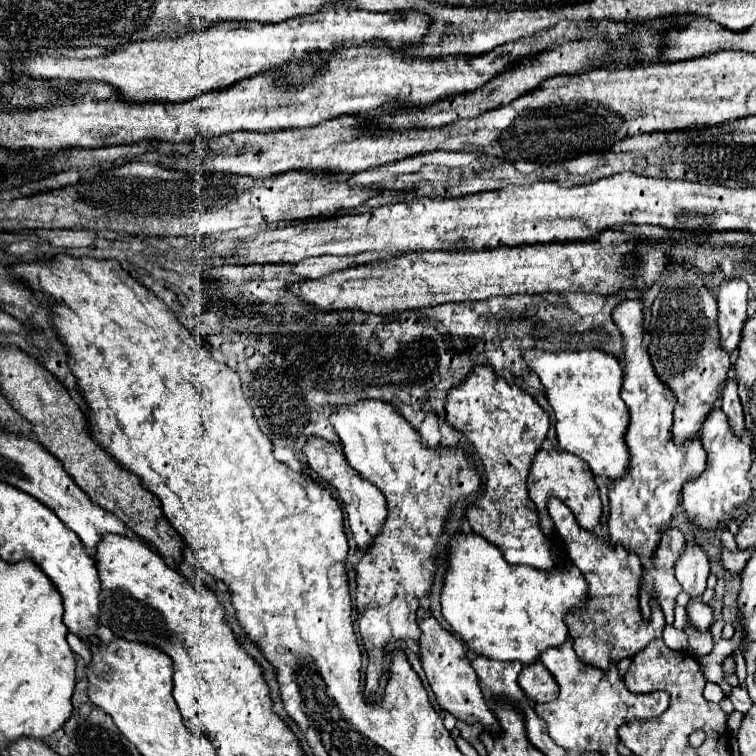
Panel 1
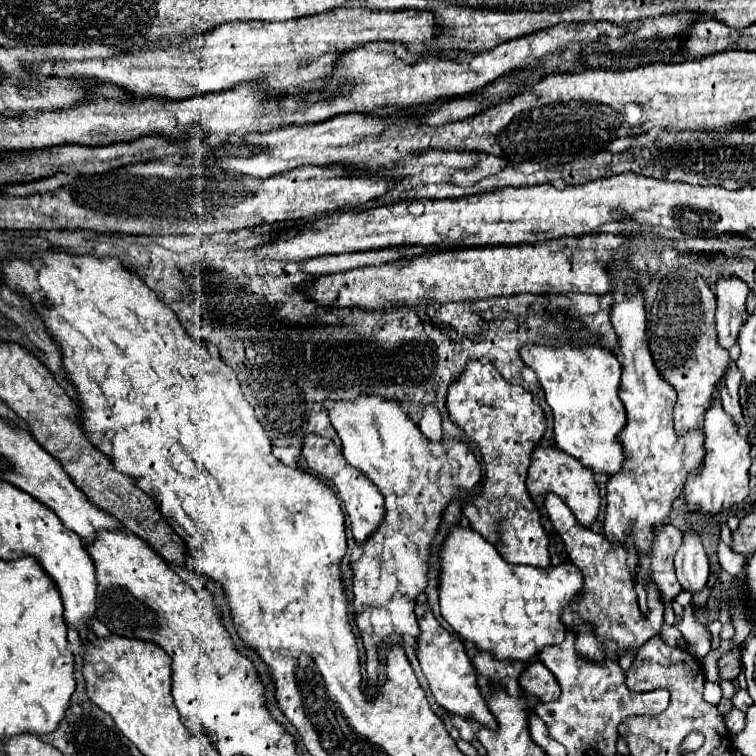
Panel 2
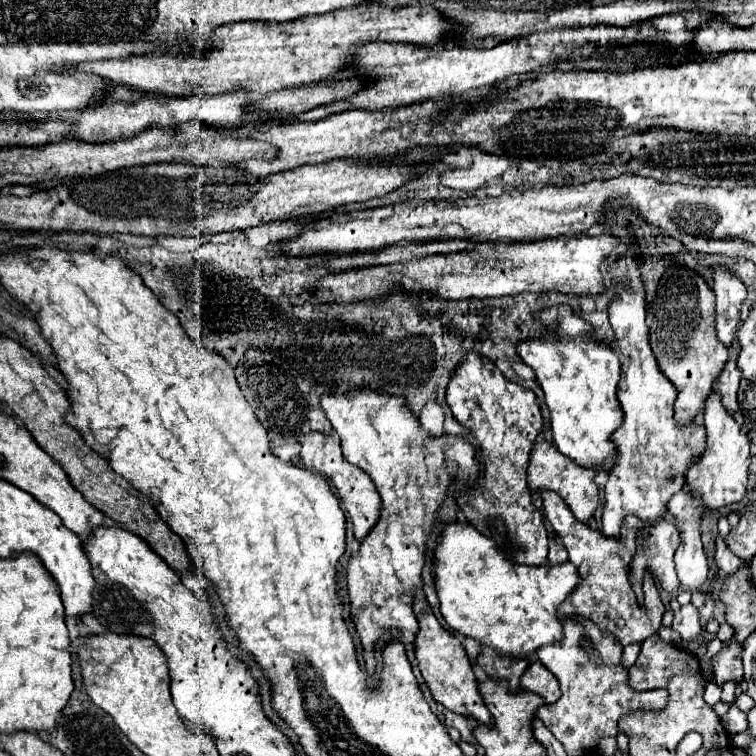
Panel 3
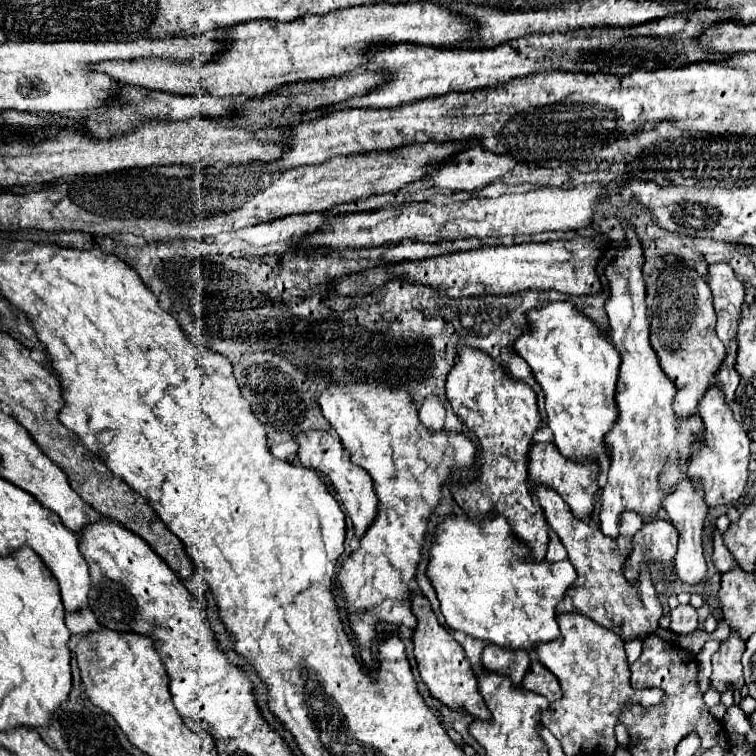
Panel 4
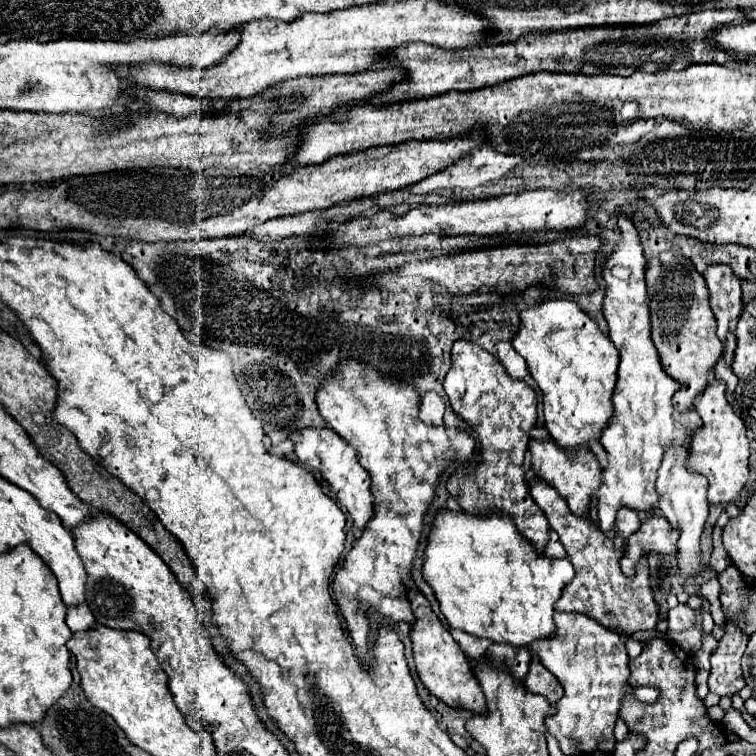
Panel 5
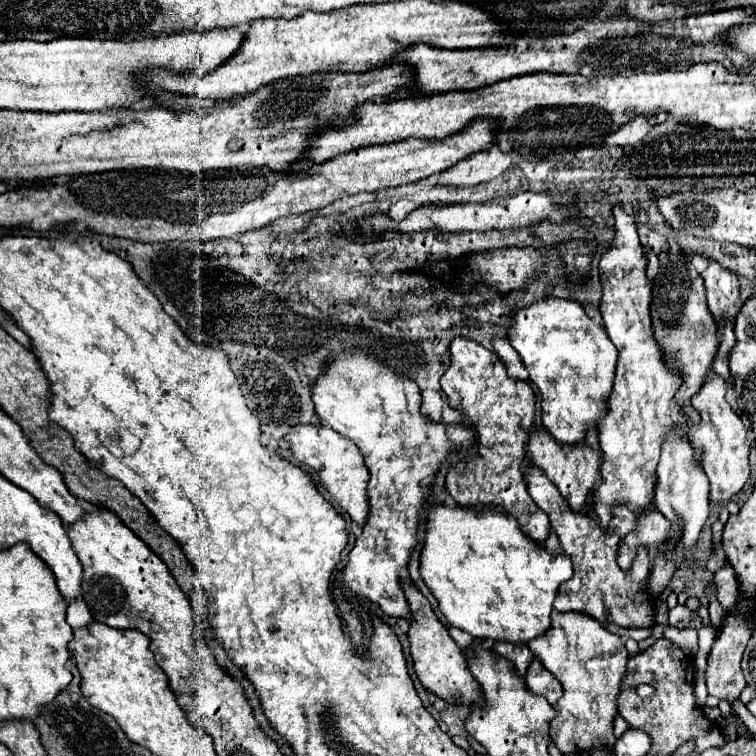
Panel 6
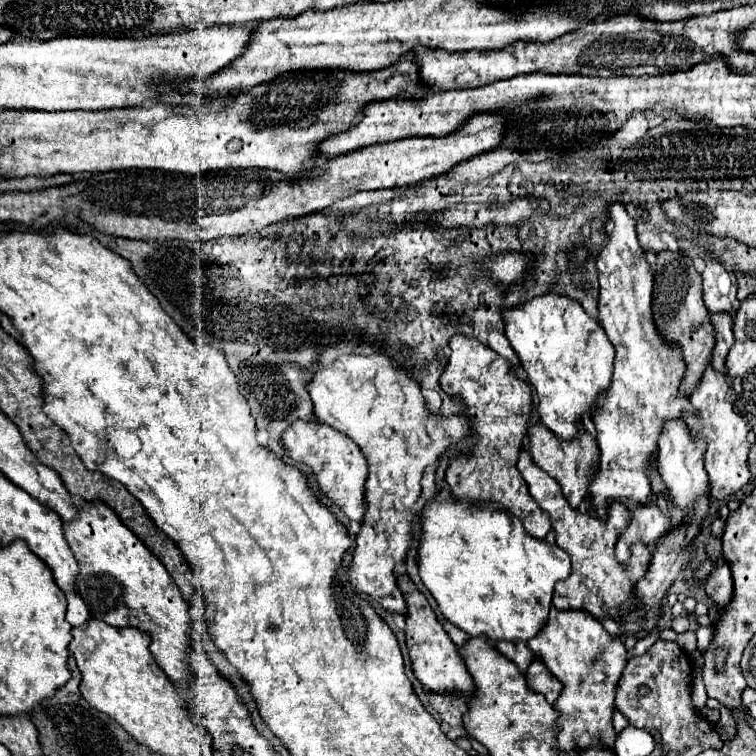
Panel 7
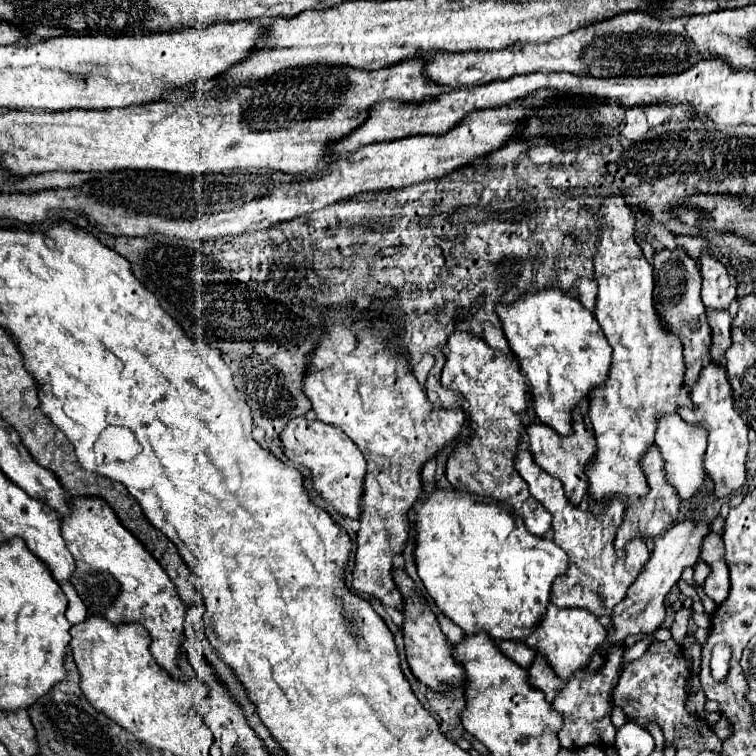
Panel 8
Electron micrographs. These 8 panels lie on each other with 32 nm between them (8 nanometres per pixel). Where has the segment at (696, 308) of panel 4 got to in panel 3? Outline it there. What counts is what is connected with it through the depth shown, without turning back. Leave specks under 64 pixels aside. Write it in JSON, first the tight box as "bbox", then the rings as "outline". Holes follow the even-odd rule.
{"bbox":[648,264,728,424],"outline":[[[674,264],[672,274],[662,276],[654,296],[648,300],[648,306],[650,306],[650,346],[656,354],[660,370],[678,390],[678,396],[674,400],[674,418],[678,424],[690,424],[700,414],[704,400],[712,392],[714,380],[720,376],[718,372],[722,372],[724,362],[728,360],[728,348],[720,344],[714,330],[716,316],[714,316],[712,290],[708,288],[708,282],[694,268],[688,268],[686,264]]]}

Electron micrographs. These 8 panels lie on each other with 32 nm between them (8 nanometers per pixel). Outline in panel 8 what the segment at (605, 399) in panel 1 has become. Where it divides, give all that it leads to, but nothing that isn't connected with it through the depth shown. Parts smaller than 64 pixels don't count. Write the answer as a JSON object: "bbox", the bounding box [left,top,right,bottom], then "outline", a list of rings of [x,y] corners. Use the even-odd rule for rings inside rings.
{"bbox":[496,286,610,436],"outline":[[[552,286],[552,288],[542,288],[532,294],[524,294],[512,304],[496,304],[496,314],[502,322],[504,336],[508,340],[508,346],[512,354],[518,358],[520,368],[524,370],[528,384],[530,384],[530,394],[532,394],[532,406],[536,410],[536,416],[554,428],[558,434],[568,436],[572,432],[572,410],[580,408],[582,400],[588,400],[592,388],[596,384],[602,384],[608,378],[608,364],[610,364],[610,348],[608,342],[604,340],[602,328],[598,326],[596,318],[592,312],[588,312],[578,298],[570,296],[566,290]]]}

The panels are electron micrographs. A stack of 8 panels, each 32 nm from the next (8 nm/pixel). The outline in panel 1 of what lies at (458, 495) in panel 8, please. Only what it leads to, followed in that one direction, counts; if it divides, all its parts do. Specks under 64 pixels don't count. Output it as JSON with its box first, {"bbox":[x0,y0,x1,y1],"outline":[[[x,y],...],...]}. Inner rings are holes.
{"bbox":[440,532,586,666],"outline":[[[456,532],[450,538],[446,554],[446,574],[440,592],[442,616],[452,626],[452,630],[476,652],[494,660],[518,660],[524,666],[538,660],[538,656],[550,648],[560,646],[568,638],[568,628],[564,616],[574,608],[586,604],[586,580],[576,566],[536,570],[532,566],[512,566],[504,560],[502,552],[478,536],[476,532]]]}

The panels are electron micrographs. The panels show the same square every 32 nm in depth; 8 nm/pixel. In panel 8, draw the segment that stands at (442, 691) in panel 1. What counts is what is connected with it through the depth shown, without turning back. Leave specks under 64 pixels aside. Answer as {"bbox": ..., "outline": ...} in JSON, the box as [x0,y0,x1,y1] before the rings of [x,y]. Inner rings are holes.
{"bbox":[392,570,464,690],"outline":[[[392,570],[394,582],[402,594],[404,600],[404,624],[402,624],[402,634],[404,634],[404,650],[406,650],[406,660],[408,666],[412,670],[412,674],[426,686],[430,686],[432,690],[436,688],[444,688],[444,684],[460,684],[460,688],[464,688],[464,670],[462,666],[456,664],[454,656],[452,656],[452,644],[448,642],[448,638],[442,634],[434,612],[430,610],[428,602],[424,600],[424,596],[420,594],[420,590],[416,588],[416,584],[412,582],[412,578],[408,578],[408,574],[404,570]]]}

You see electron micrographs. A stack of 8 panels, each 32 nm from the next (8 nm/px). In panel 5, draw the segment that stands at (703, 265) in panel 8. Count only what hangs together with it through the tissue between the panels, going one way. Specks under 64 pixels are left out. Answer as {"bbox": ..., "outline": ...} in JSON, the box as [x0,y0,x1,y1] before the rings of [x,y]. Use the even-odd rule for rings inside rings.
{"bbox":[704,264,742,340],"outline":[[[710,264],[704,272],[704,280],[710,292],[710,308],[718,320],[718,338],[724,340],[728,330],[736,328],[736,320],[742,312],[740,280],[730,266]]]}

